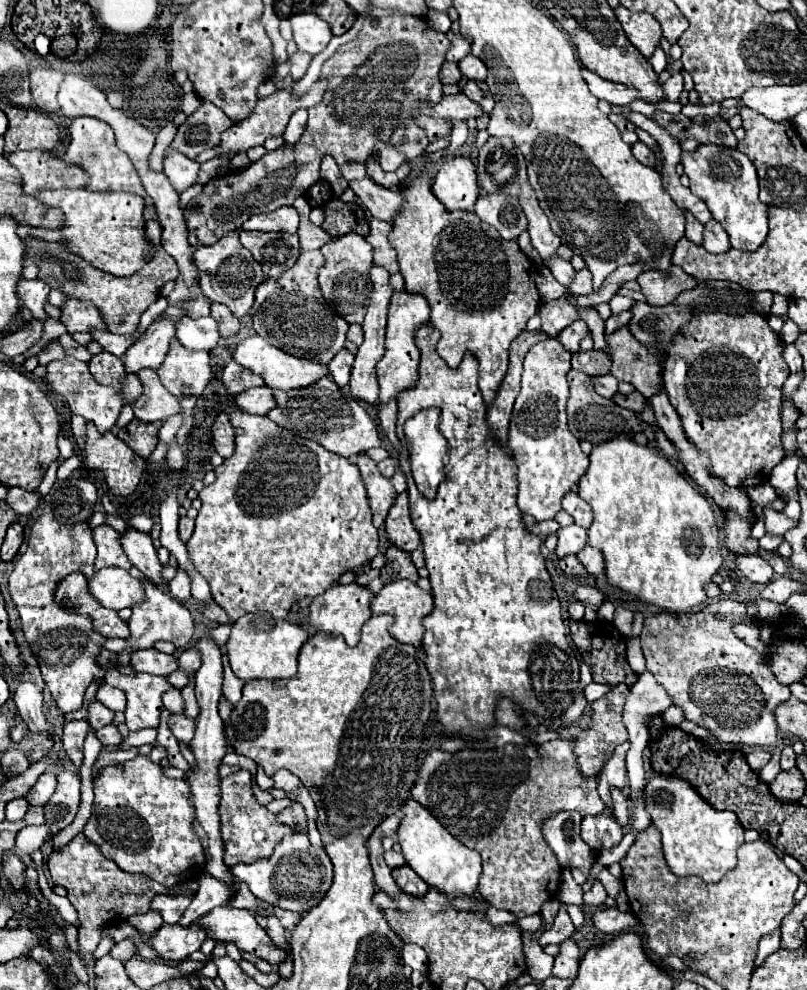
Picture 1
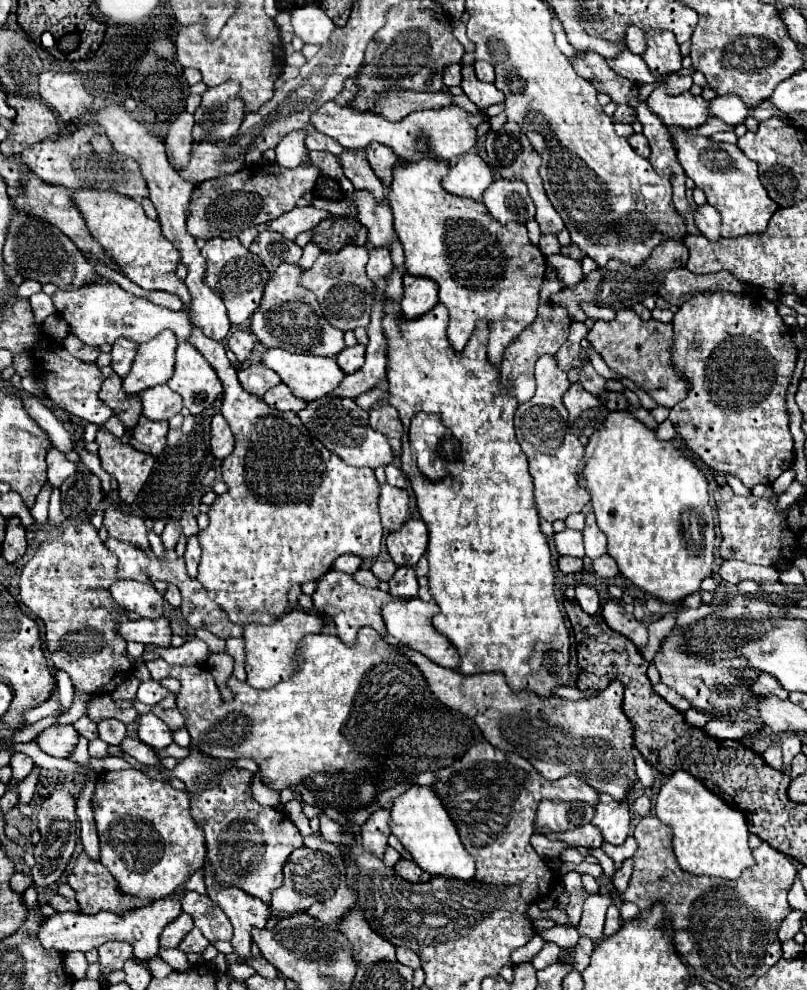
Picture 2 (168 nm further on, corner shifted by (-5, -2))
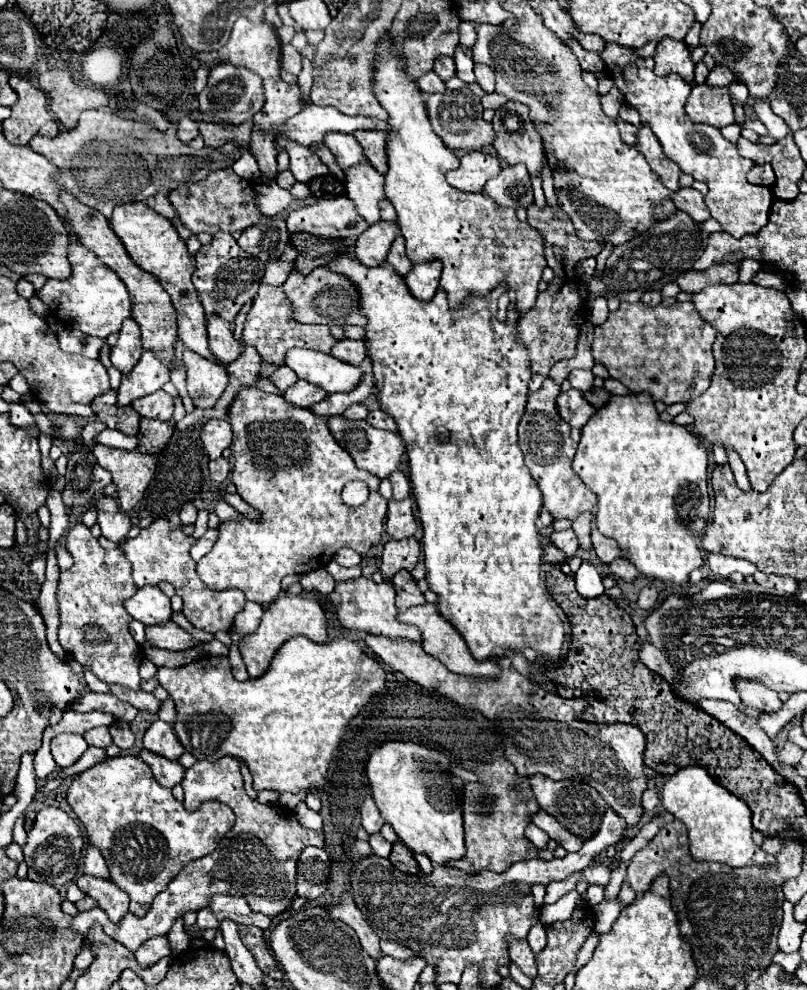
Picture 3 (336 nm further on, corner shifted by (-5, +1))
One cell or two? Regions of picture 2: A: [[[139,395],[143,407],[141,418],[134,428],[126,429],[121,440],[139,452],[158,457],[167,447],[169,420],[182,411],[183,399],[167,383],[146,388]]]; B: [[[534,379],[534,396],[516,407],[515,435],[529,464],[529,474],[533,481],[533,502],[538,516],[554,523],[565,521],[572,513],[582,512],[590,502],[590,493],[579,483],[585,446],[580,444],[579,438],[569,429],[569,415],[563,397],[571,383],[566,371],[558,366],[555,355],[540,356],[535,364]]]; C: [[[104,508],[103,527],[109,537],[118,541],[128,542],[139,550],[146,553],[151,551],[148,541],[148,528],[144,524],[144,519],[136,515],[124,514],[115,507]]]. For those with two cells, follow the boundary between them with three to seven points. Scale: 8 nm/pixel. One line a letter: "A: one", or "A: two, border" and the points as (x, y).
A: two, border (141, 416), (144, 415), (152, 420), (168, 421)
B: one
C: one

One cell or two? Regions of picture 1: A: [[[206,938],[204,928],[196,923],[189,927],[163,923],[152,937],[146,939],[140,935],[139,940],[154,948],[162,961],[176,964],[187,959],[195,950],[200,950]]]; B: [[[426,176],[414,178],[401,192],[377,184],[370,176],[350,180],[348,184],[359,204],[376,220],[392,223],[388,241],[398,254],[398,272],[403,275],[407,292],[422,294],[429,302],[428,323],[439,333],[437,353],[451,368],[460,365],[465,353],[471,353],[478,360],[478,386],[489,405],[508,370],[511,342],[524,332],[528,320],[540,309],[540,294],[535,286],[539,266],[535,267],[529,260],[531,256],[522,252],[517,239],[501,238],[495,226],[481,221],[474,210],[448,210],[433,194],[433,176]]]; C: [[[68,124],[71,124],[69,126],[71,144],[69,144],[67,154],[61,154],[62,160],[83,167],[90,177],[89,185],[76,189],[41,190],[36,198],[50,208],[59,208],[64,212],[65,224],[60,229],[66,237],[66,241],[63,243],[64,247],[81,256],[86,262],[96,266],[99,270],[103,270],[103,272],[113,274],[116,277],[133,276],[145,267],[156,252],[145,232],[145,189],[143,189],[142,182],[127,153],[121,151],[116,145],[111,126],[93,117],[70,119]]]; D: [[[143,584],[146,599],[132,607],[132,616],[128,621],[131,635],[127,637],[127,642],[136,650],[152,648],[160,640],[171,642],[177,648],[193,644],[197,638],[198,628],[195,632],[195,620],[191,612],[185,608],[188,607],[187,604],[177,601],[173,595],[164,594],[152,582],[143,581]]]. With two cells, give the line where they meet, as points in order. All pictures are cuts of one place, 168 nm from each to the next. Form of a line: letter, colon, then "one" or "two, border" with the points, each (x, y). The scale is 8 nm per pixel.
A: one
B: two, border (400, 192), (401, 201), (399, 209), (393, 216), (392, 223)
C: two, border (86, 186), (93, 191), (113, 190), (135, 193), (143, 199)
D: one

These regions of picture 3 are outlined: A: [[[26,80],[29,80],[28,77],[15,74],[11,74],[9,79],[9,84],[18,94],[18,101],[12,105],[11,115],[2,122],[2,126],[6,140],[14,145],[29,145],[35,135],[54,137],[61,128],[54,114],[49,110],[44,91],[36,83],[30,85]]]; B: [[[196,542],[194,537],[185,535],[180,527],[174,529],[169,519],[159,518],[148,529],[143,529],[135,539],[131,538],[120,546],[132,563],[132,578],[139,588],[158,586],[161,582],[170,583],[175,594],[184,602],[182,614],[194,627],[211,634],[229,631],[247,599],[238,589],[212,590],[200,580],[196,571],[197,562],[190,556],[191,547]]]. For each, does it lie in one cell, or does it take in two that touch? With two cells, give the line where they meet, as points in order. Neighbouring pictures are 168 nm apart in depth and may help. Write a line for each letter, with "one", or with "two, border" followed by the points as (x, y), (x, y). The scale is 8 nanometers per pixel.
A: one
B: one

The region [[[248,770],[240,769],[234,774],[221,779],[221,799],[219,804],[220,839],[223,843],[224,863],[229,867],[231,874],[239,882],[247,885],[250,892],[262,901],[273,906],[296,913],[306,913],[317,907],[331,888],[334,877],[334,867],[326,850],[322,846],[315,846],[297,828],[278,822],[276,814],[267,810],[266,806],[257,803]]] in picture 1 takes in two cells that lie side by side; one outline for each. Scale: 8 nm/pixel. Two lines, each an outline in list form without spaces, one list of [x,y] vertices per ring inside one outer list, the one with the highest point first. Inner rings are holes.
[[[240,769],[234,774],[221,779],[221,799],[219,804],[220,839],[223,843],[224,863],[231,868],[237,864],[253,864],[271,858],[275,847],[297,831],[288,824],[278,822],[276,814],[267,810],[266,806],[257,803],[248,770]]]
[[[299,830],[285,837],[275,847],[271,858],[253,864],[240,863],[229,870],[255,897],[296,913],[306,913],[317,907],[331,888],[334,877],[333,863],[324,847],[313,845],[306,833]]]

